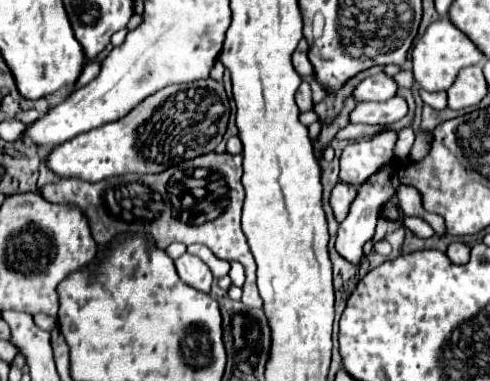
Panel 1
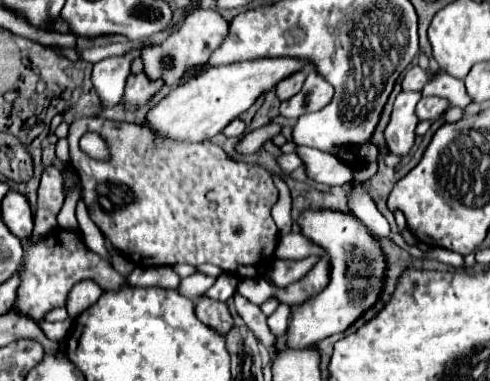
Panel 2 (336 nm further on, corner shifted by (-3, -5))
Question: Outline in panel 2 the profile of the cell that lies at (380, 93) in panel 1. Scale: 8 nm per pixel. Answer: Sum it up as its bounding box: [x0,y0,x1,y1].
[402,67,436,91]

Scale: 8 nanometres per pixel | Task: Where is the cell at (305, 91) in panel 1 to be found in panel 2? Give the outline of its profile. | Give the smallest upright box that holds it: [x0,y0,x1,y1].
[280,69,334,119]

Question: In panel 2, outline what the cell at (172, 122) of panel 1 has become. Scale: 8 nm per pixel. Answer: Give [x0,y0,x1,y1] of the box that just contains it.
[148,57,310,143]

